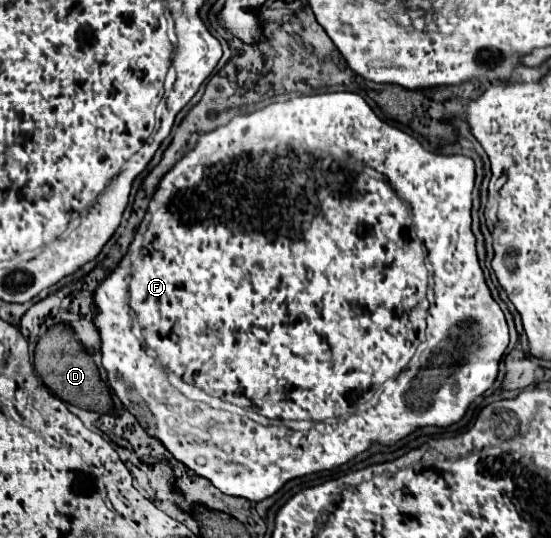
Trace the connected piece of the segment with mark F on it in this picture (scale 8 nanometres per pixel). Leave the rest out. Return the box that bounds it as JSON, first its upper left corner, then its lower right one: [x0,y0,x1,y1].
[94,91,508,502]

